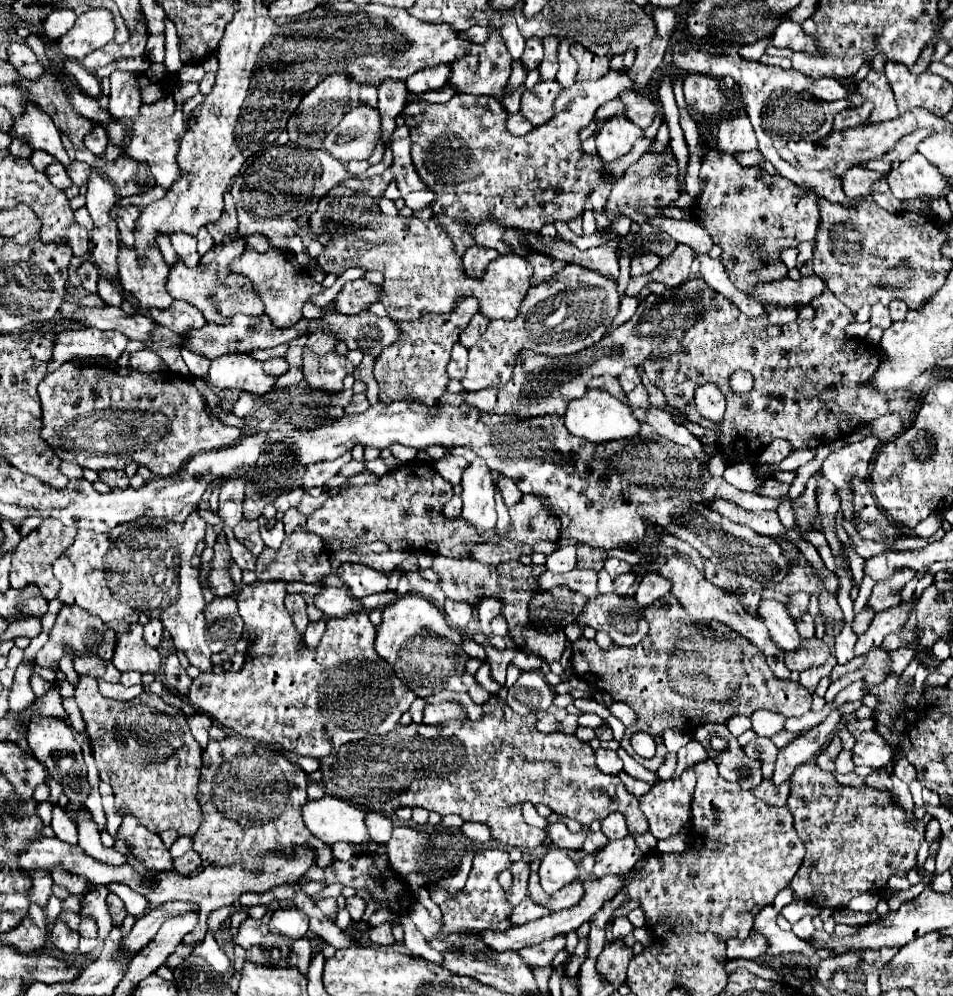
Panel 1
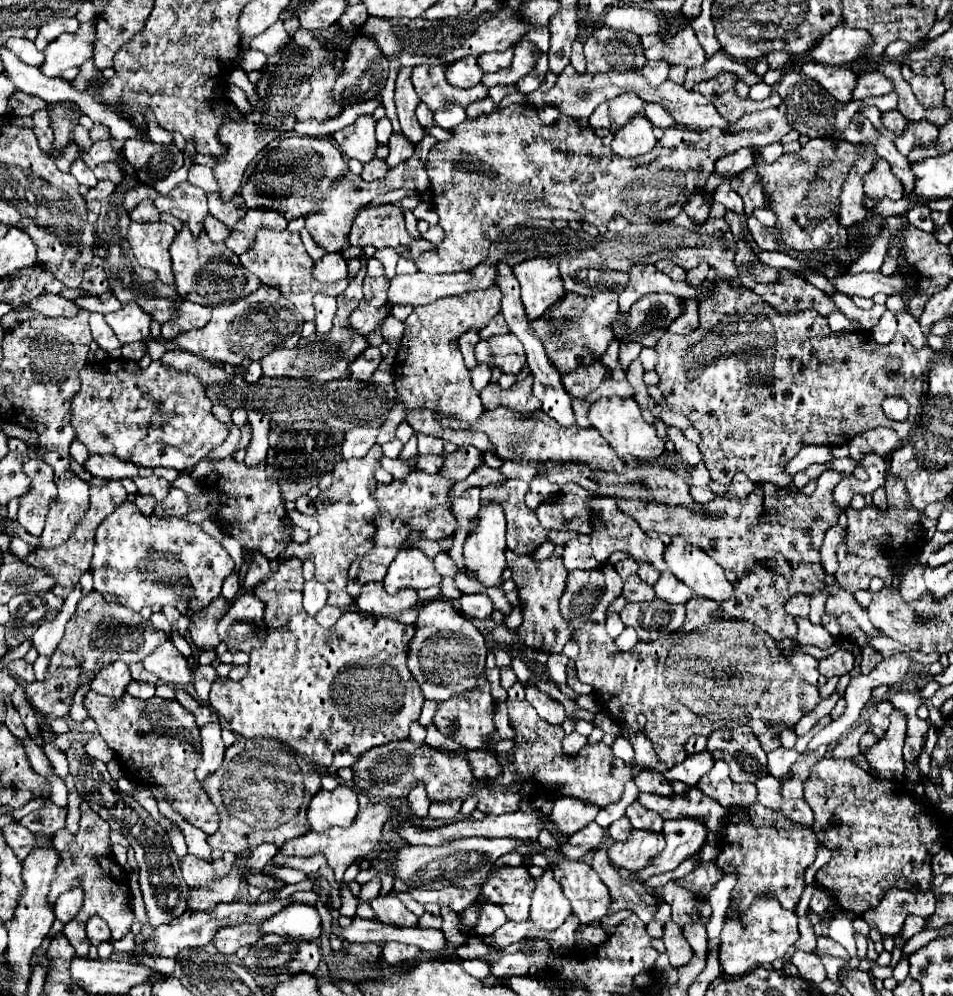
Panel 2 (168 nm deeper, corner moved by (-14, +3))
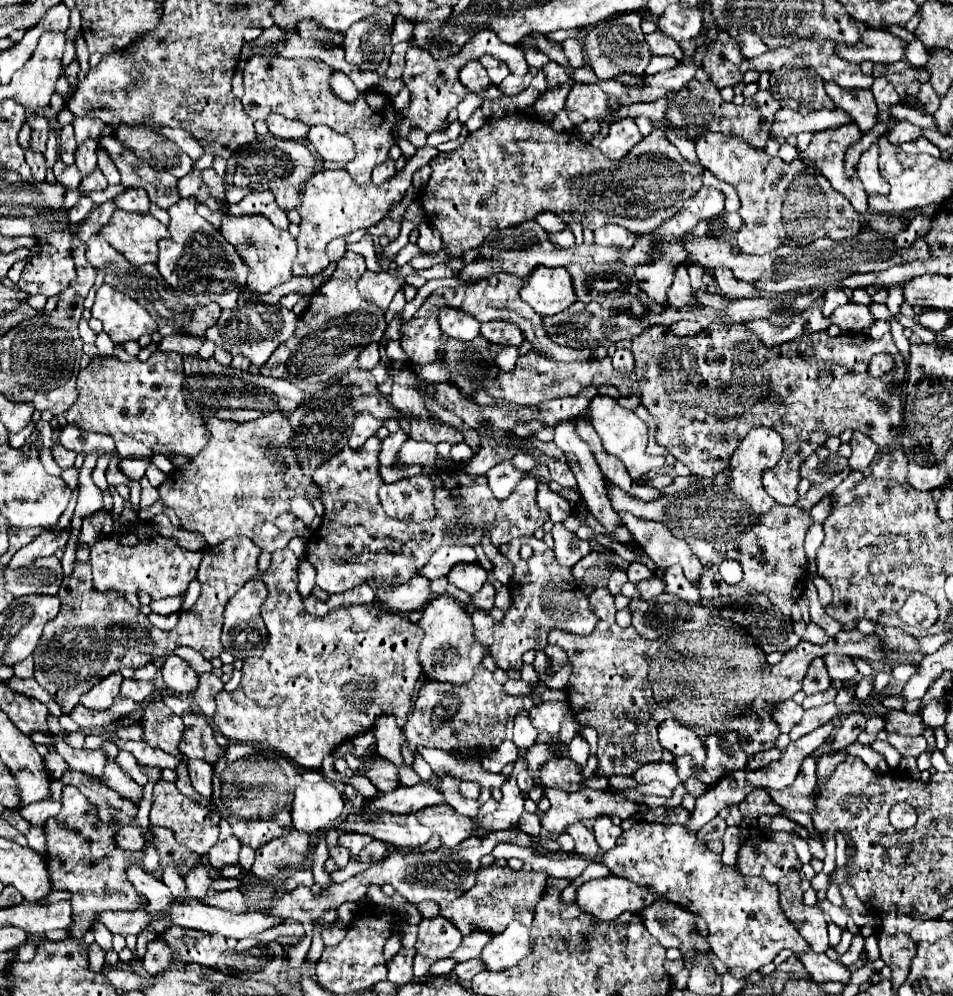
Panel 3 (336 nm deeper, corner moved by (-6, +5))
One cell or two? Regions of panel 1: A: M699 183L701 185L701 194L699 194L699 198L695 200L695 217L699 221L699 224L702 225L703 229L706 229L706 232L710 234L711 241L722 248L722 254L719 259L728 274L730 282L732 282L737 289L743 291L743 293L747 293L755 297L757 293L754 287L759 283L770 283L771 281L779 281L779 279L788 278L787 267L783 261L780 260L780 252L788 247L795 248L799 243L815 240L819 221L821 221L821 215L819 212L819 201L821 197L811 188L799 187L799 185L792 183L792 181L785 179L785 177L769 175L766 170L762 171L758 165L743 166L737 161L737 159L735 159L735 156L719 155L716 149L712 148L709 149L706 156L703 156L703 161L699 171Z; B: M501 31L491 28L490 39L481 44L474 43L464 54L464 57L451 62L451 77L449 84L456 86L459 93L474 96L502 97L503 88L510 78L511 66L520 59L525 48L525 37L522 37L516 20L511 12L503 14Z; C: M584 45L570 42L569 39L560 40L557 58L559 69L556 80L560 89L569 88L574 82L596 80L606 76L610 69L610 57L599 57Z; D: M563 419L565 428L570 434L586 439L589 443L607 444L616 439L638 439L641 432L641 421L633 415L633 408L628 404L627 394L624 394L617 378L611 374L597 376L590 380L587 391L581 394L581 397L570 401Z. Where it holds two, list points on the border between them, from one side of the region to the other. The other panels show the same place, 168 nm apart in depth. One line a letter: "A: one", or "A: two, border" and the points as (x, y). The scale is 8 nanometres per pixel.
A: one
B: two, border (500, 31), (499, 34), (512, 64)
C: two, border (571, 42), (569, 52), (577, 64), (575, 76), (577, 81)
D: two, border (587, 390), (592, 387), (605, 389), (627, 404)

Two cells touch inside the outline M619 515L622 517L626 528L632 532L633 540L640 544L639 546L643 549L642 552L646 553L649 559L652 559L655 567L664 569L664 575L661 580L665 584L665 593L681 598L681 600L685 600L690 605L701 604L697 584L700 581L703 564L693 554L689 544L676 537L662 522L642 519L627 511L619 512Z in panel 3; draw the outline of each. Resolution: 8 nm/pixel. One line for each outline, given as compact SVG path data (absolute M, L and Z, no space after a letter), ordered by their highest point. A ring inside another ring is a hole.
M619 512L624 525L634 536L653 565L662 569L680 566L684 576L693 584L699 584L702 565L689 548L689 544L676 537L662 522L655 522L634 516L630 512Z
M674 565L663 571L664 575L661 580L665 584L665 593L667 595L681 598L690 605L701 604L698 585L687 580L680 566Z

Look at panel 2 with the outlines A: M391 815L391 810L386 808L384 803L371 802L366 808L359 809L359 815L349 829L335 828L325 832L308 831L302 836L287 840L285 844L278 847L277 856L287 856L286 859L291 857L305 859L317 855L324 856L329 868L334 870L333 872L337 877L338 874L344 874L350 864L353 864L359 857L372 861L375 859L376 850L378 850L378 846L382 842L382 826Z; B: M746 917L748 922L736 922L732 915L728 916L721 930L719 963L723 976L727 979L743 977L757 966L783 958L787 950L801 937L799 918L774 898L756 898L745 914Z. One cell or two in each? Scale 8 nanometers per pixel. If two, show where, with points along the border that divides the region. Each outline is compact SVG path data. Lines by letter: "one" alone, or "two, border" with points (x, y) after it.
A: one
B: one

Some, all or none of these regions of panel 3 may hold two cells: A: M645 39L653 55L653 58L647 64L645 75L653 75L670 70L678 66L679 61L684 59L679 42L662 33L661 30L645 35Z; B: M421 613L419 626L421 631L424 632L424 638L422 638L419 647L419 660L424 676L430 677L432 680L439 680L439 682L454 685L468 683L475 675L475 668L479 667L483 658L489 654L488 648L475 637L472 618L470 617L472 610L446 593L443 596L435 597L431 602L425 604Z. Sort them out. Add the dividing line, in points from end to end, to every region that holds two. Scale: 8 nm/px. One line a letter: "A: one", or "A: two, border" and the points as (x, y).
A: two, border (653, 55), (667, 55), (674, 57), (678, 61)
B: one

